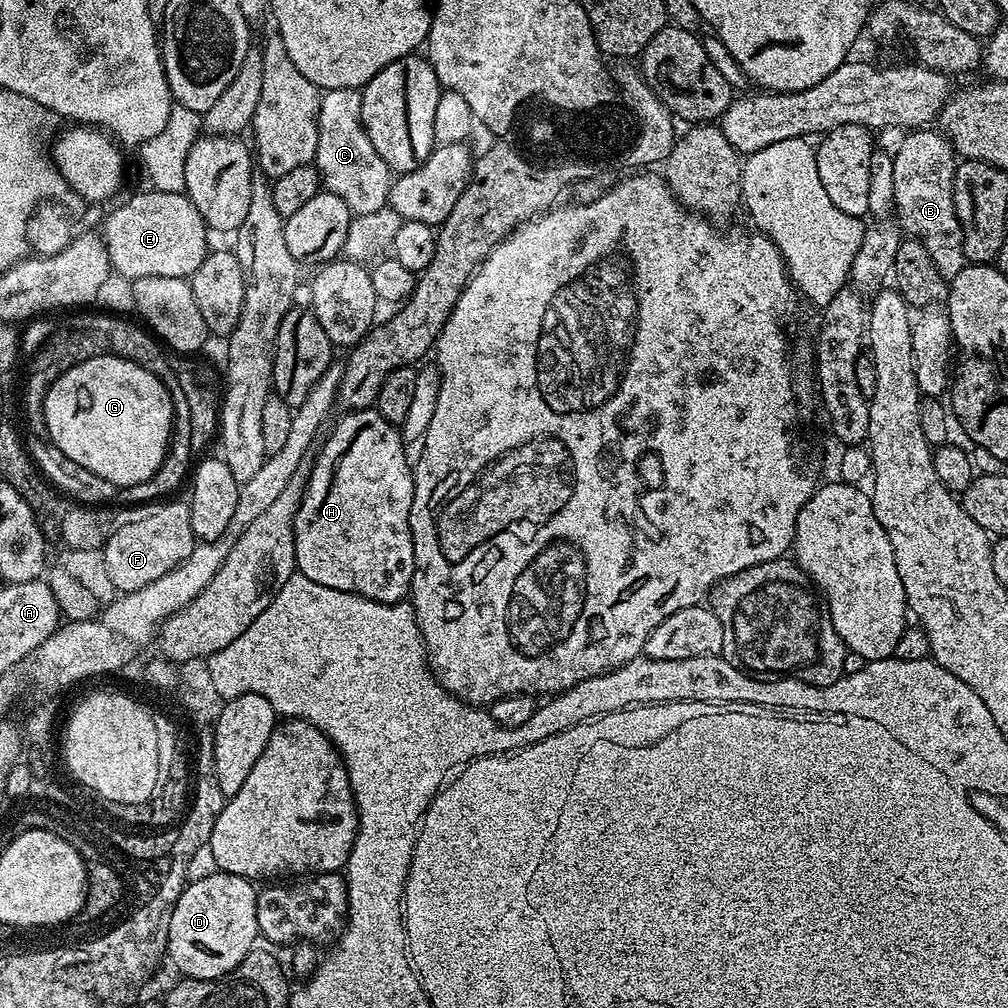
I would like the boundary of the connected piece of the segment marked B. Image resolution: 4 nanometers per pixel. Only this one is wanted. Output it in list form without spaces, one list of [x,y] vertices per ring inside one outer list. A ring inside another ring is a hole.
[[[912,130],[900,140],[896,152],[891,153],[894,172],[894,216],[901,229],[909,237],[918,239],[926,246],[926,254],[934,262],[938,274],[952,281],[964,269],[962,226],[954,210],[954,178],[958,153],[939,131]]]

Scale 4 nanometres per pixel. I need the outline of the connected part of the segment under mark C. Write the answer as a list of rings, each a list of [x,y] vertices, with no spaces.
[[[330,88],[321,95],[318,114],[318,150],[314,167],[320,172],[327,191],[338,194],[357,213],[373,212],[388,204],[394,173],[374,150],[362,118],[361,89]]]

